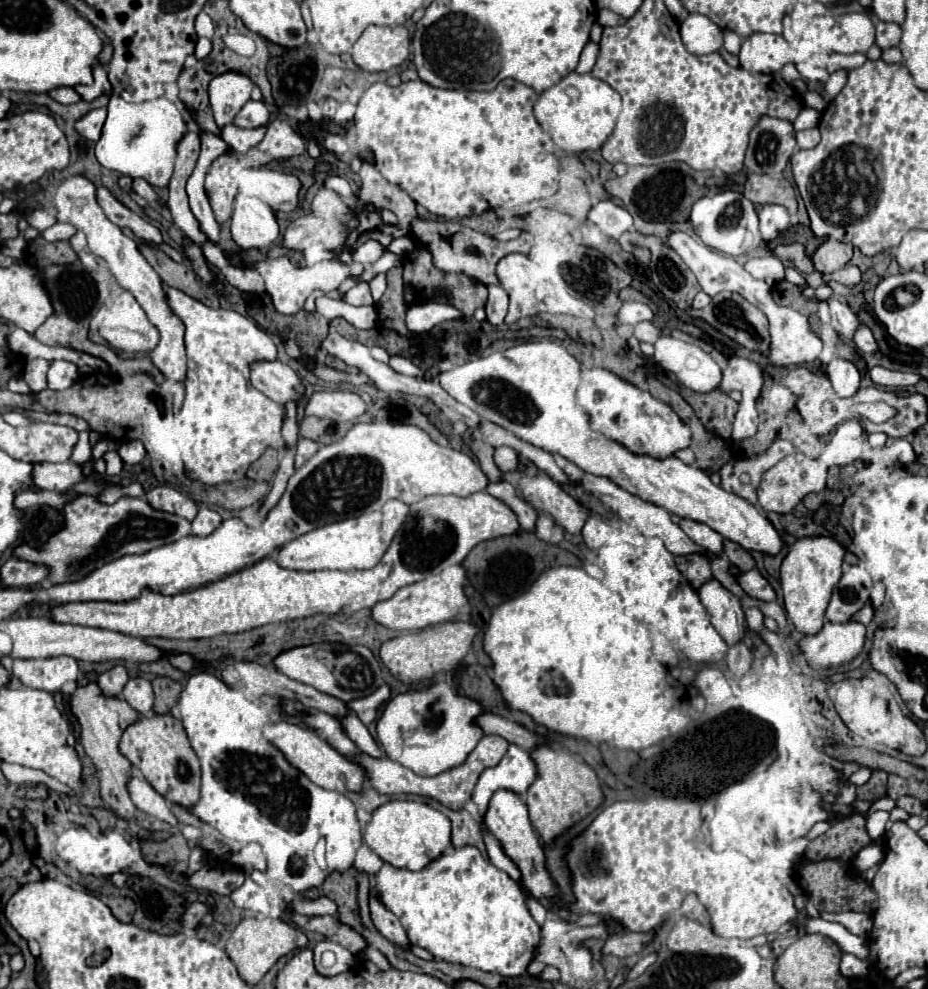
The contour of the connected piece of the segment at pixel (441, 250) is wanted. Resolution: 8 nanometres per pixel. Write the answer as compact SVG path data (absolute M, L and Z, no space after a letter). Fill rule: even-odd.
M413 219L411 221L411 231L419 239L419 243L423 243L429 249L429 253L433 255L433 263L439 271L443 271L443 273L465 273L467 277L471 277L475 281L481 281L485 285L499 285L499 279L495 275L495 265L501 257L505 257L509 253L521 253L525 249L519 239L515 239L515 241L497 241L497 239L487 237L483 233L477 233L473 229L465 229L465 233L459 231L451 237L443 237L439 233L437 221L427 221L427 219ZM471 245L477 247L479 253L475 253L475 255L467 253L467 247L471 247Z

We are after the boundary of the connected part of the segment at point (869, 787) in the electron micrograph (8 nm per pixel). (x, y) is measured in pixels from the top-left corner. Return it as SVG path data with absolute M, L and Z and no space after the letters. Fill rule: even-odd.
M877 769L877 773L873 773L871 777L875 777L875 781L869 779L865 785L857 787L857 799L875 801L875 799L879 799L879 797L885 793L885 787L887 787L887 773Z

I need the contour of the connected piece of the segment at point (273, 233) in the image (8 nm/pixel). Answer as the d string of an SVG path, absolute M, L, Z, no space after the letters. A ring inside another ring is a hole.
M237 195L231 213L231 235L243 249L261 249L277 241L279 225L267 203L257 197Z

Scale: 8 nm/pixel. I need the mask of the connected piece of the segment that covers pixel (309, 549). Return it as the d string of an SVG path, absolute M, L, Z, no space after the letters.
M387 501L381 511L371 511L369 515L329 523L323 527L317 527L299 539L293 539L287 543L277 557L277 563L285 569L303 569L303 571L315 571L315 569L371 569L375 567L387 547L391 545L395 533L405 523L409 515L409 505L401 501Z

